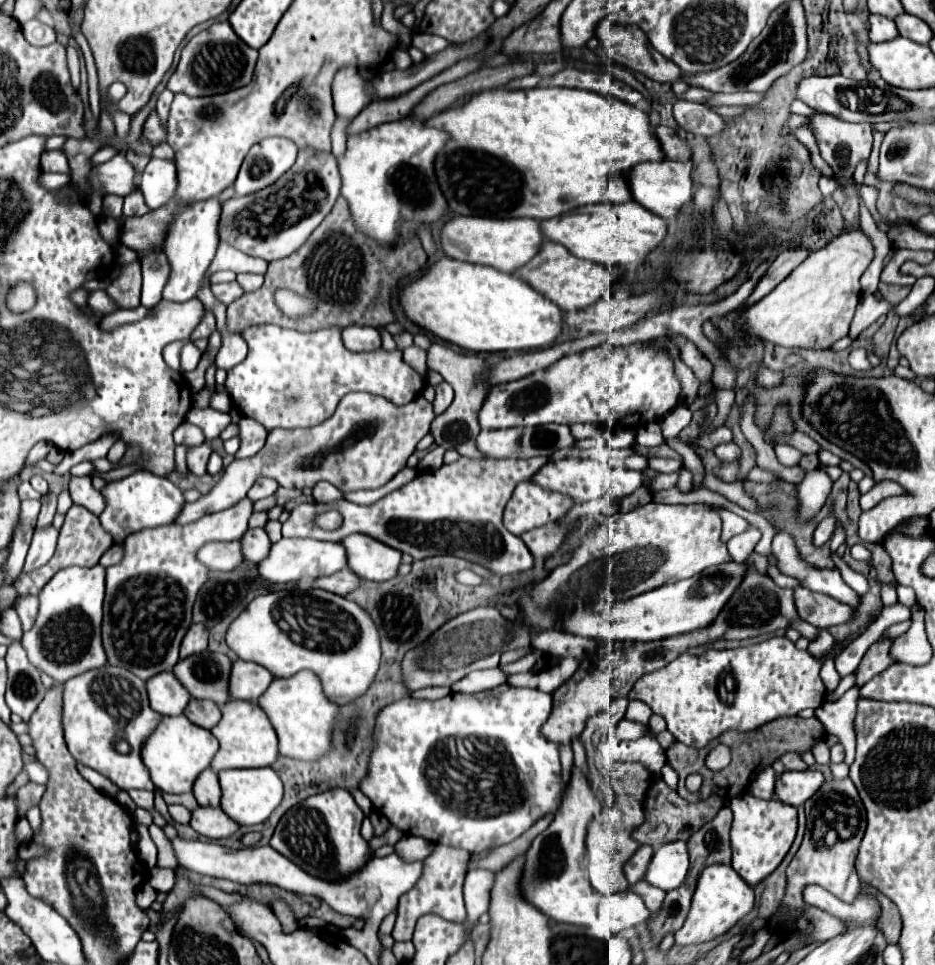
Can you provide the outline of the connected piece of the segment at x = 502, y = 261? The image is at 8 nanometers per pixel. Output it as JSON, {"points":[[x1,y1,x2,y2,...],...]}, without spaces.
{"points":[[455,215,441,227,441,247,447,257,479,263,497,271,513,273,535,257,541,243,539,221,535,219,489,219,489,217,465,217]]}

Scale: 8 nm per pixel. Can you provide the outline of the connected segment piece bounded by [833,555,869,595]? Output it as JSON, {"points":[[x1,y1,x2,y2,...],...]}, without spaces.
{"points":[[833,555,835,567,841,572,842,579,858,593,864,595,869,590,869,583,865,576,853,571,840,557]]}

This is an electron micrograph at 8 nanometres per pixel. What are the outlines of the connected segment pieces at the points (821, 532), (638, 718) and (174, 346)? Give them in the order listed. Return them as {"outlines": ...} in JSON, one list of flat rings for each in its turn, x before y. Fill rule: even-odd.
{"outlines":[[[833,517,823,519,823,521,817,525,815,533,813,533,813,545,815,545,815,547,821,547,823,543,827,543,829,537,833,535,833,529,835,529,835,519,833,519]],[[629,701,625,719,635,721,635,723,641,723,641,725,645,727,645,735,655,735,655,733,649,729,649,717,651,717,651,715,653,715,651,709,647,709,647,705,643,705,641,701]],[[187,341,171,343,171,345,167,345,167,347,165,347,165,351,163,351,165,363,167,363,171,369,175,369,175,371,179,371,179,353,181,353,181,347,183,347,185,343,187,343]]]}

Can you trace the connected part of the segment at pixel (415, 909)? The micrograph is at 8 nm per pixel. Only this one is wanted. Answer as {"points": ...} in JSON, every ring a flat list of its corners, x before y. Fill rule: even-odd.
{"points":[[437,845,435,851,423,861,423,873,421,879,415,883,415,889,409,889,399,897,399,907,397,907,397,921,393,927,391,937,395,941,411,941,415,923,421,915,433,913,443,917,445,921,459,923,463,925,467,921,467,911,463,905,463,879,467,873,467,861,469,853,463,853,463,849,451,849,447,845]]}

